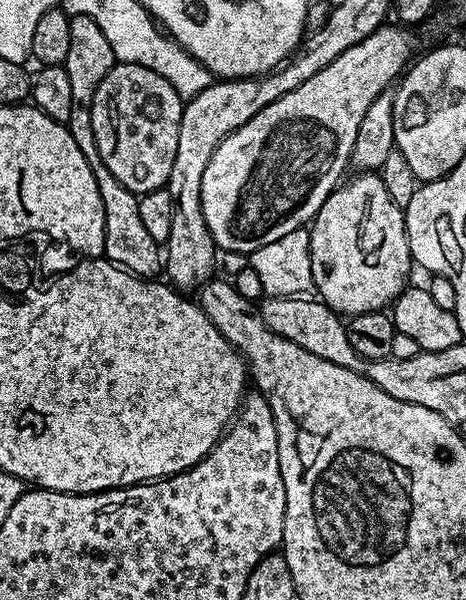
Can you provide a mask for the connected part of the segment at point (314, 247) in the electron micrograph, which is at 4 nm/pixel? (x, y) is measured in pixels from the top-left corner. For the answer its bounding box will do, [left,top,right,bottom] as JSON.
[310,173,413,317]

